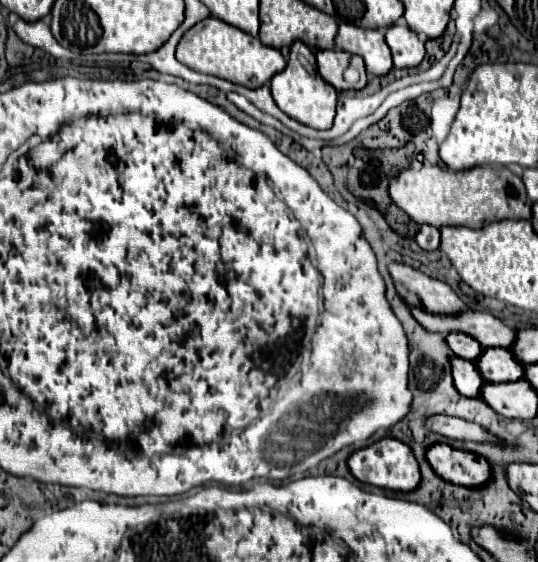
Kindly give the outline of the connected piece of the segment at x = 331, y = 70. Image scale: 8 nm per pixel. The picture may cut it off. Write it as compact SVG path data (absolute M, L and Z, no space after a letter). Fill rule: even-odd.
M332 48L332 50L320 50L316 54L316 58L318 58L320 76L328 84L332 84L338 92L342 92L342 90L360 90L360 88L366 86L366 68L364 68L364 60L360 56L354 56L354 54ZM348 66L352 66L360 74L356 84L348 84L344 80L344 72L346 72Z

